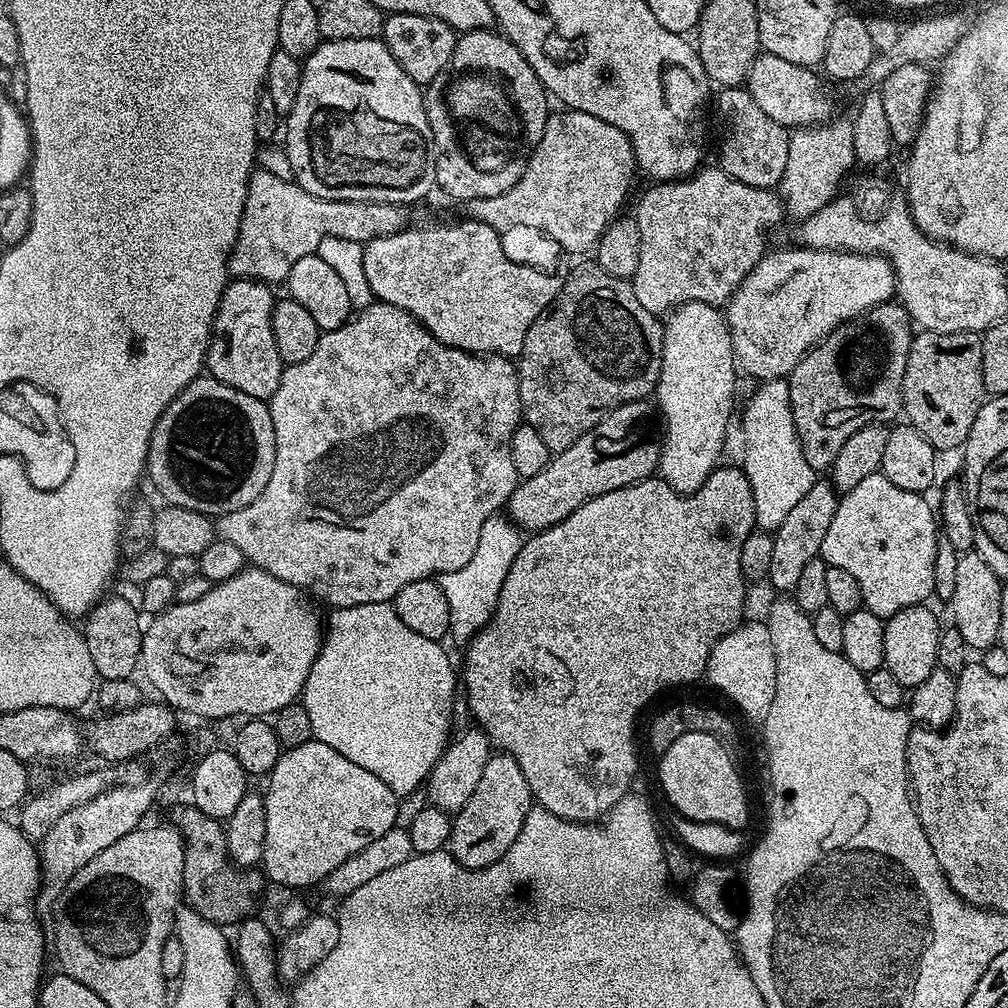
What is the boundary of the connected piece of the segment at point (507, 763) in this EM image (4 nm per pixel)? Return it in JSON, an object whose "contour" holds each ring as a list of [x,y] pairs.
{"contour":[[[497,751],[489,755],[478,787],[474,794],[470,794],[470,802],[452,816],[447,851],[464,868],[485,868],[498,862],[498,858],[514,846],[514,838],[522,834],[522,822],[526,822],[532,807],[534,797],[530,782],[526,782],[526,774],[522,774],[522,766],[518,766],[516,759],[507,752]]]}

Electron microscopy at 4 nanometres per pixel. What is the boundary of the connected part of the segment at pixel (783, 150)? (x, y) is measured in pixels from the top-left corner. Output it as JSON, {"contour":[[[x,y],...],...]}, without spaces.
{"contour":[[[747,87],[720,88],[714,96],[716,132],[720,135],[718,166],[730,178],[746,182],[746,186],[775,189],[786,167],[789,153],[789,129],[770,118],[750,98]]]}

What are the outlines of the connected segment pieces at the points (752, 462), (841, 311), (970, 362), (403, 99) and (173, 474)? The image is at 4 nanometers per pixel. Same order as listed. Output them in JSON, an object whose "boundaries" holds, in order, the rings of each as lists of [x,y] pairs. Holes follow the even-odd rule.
{"boundaries":[[[[768,404],[768,408],[764,408],[764,420],[760,420],[760,432],[756,432],[756,440],[760,440],[760,448],[742,444],[742,467],[754,494],[756,528],[775,530],[782,526],[786,514],[790,514],[790,509],[805,496],[806,490],[817,483],[818,472],[810,466],[810,462],[806,462],[802,454],[798,430],[794,426],[794,414],[780,416],[780,408],[776,408],[776,404]],[[768,412],[776,412],[776,420],[780,420],[780,424],[768,424],[768,420],[772,420]]],[[[795,246],[796,248],[784,248],[781,252],[769,251],[760,257],[760,261],[754,266],[754,270],[750,270],[750,274],[746,274],[746,278],[738,286],[738,290],[732,295],[731,300],[726,305],[726,319],[728,329],[732,335],[732,350],[736,353],[736,359],[739,367],[744,368],[750,375],[756,379],[756,382],[766,380],[779,380],[786,378],[794,370],[794,366],[798,366],[798,362],[806,355],[806,353],[820,343],[824,337],[831,334],[840,324],[845,324],[848,320],[854,320],[858,316],[864,315],[865,312],[876,308],[880,304],[889,303],[896,296],[896,275],[892,269],[892,264],[883,256],[867,256],[861,252],[839,252],[838,250],[814,250],[813,248],[805,248],[803,246]]],[[[926,332],[913,335],[910,354],[906,358],[906,374],[902,378],[903,415],[907,423],[926,438],[933,448],[963,449],[966,438],[970,434],[970,426],[974,426],[974,418],[978,418],[978,410],[982,410],[986,393],[982,382],[982,342],[979,332]]],[[[383,39],[374,40],[324,40],[314,51],[303,61],[302,64],[302,86],[298,86],[298,98],[300,104],[412,104],[412,87],[416,83],[398,66],[398,62],[390,54],[390,50],[385,46]]],[[[207,374],[197,376],[190,382],[190,386],[181,390],[178,398],[174,398],[174,402],[170,402],[170,406],[166,406],[166,410],[160,416],[158,425],[158,448],[159,444],[161,501],[164,504],[182,506],[186,510],[200,512],[203,516],[209,518],[219,518],[230,514],[234,510],[242,510],[242,506],[250,506],[250,502],[254,502],[258,498],[258,494],[262,494],[262,490],[266,490],[266,482],[270,482],[270,474],[274,474],[276,439],[274,438],[274,422],[270,418],[267,403],[258,398],[250,398],[250,394],[242,394],[242,390],[234,390],[234,386],[226,386]]]]}

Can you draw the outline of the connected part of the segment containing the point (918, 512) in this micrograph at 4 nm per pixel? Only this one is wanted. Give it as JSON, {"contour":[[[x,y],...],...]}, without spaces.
{"contour":[[[881,471],[870,474],[870,478],[858,482],[854,490],[839,497],[830,530],[826,530],[826,538],[822,538],[820,556],[828,567],[847,570],[858,581],[864,607],[875,616],[887,618],[898,614],[898,610],[903,608],[924,604],[927,596],[931,597],[936,591],[934,560],[938,543],[938,516],[933,505],[931,508],[924,499],[921,493],[894,486],[894,482],[890,482],[890,478],[886,478]]]}

